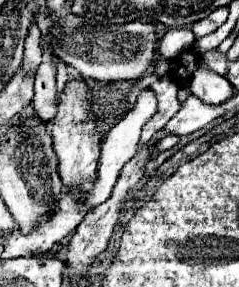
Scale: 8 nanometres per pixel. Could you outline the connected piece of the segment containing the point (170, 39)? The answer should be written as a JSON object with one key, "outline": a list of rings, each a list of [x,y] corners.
{"outline":[[[170,29],[162,41],[160,41],[160,53],[164,59],[178,57],[186,49],[190,49],[194,43],[194,33],[190,29]]]}

